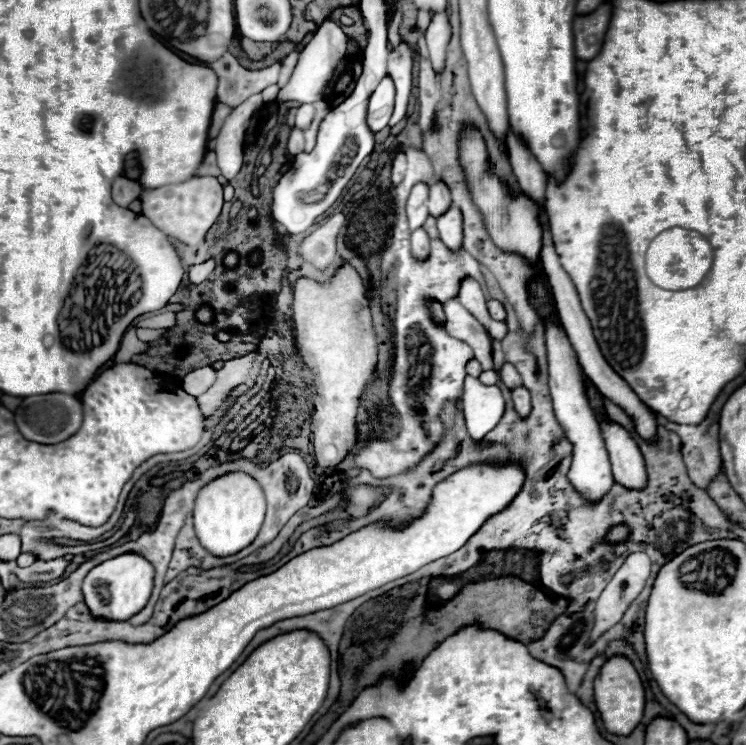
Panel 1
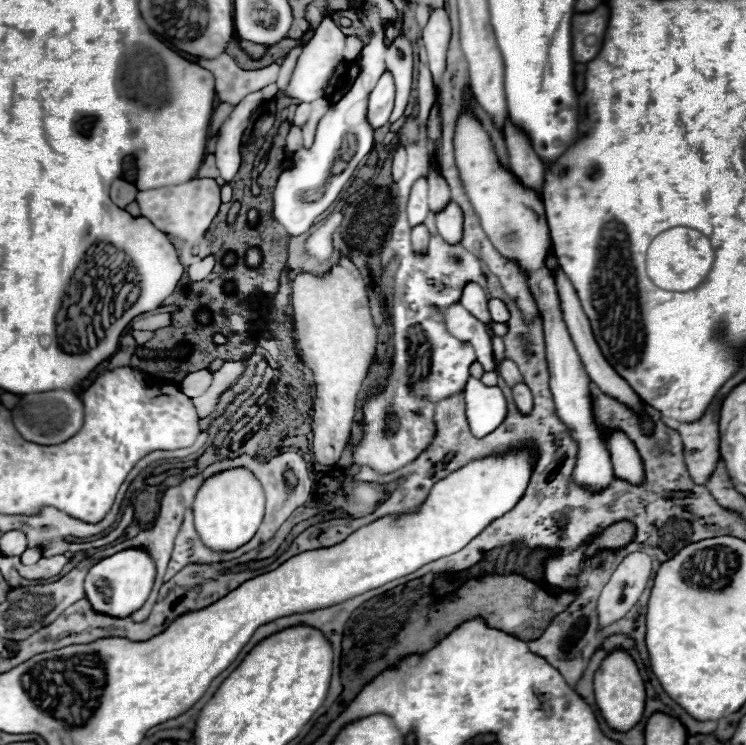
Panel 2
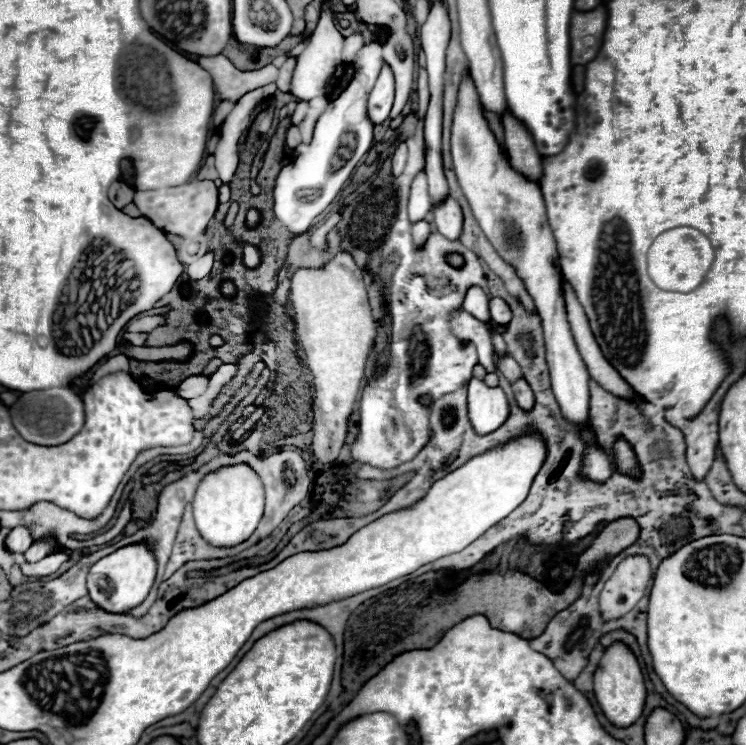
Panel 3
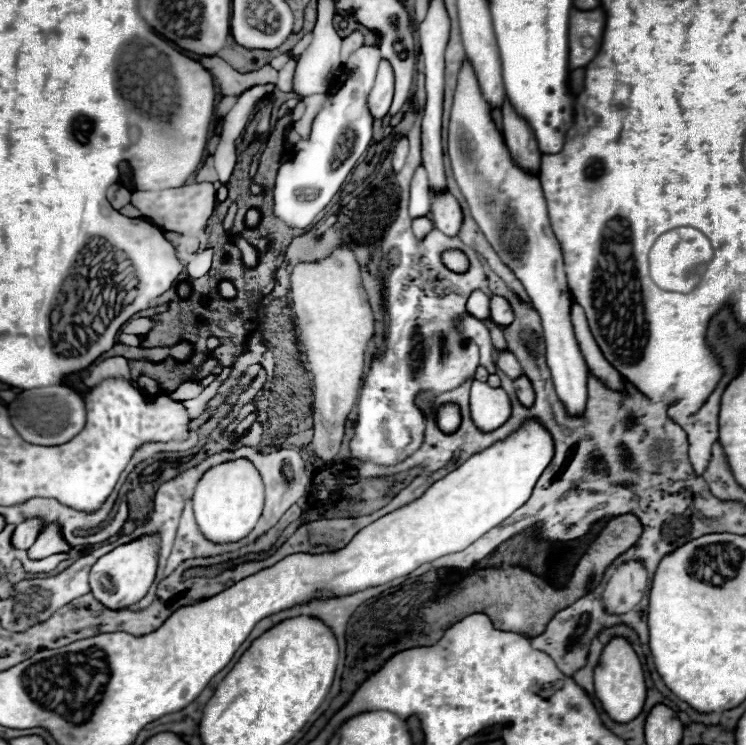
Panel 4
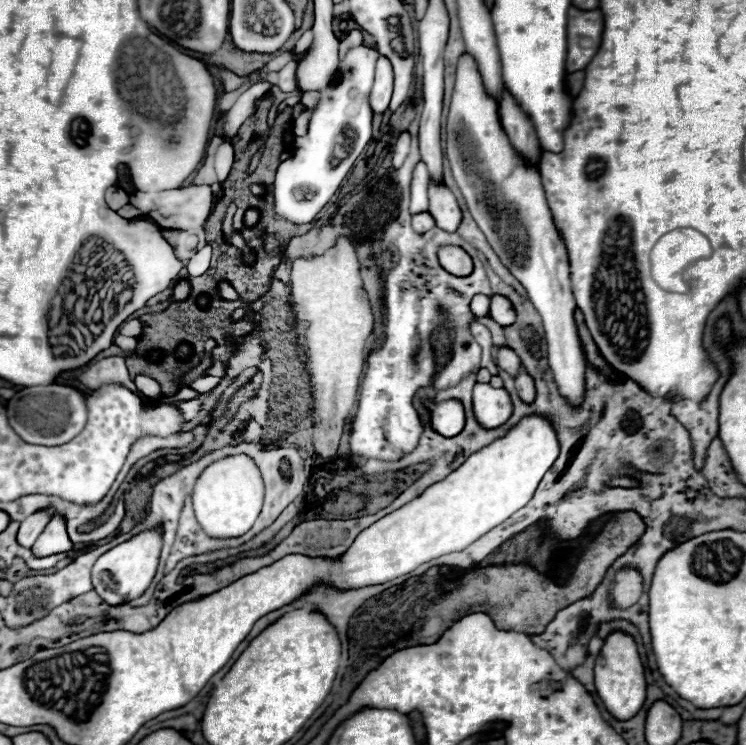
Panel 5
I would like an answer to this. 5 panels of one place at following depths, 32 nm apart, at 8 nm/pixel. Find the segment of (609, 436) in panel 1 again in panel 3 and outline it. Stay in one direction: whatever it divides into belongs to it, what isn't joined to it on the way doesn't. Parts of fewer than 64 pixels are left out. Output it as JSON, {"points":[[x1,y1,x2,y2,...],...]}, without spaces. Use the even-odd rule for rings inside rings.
{"points":[[618,440,616,446,614,446,614,450,616,450,616,462,618,462,620,470,622,470,622,472,628,472,628,474,636,474,636,472,638,472,636,456,634,456,632,448,628,446,628,442]]}

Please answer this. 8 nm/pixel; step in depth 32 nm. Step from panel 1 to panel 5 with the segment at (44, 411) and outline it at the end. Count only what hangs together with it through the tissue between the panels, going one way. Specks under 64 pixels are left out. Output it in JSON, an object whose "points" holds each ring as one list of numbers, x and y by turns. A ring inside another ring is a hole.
{"points":[[50,384,50,386,32,386,32,388,18,390,6,402,6,416,12,430,24,442,40,444,40,446,60,446,70,442,74,436,82,432,82,428,86,426,88,410,82,392,70,386]]}

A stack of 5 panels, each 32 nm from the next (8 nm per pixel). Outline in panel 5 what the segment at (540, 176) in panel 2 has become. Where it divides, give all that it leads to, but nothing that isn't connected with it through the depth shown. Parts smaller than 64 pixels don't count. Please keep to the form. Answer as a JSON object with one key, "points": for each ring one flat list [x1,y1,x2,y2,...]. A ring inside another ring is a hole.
{"points":[[506,86,502,90,502,100,500,100,500,118,502,118,504,130,510,136,512,146,522,156,526,156,534,162,540,162,540,144,538,144,534,124,526,116,526,112,518,106,518,102,514,100,514,96,508,92]]}

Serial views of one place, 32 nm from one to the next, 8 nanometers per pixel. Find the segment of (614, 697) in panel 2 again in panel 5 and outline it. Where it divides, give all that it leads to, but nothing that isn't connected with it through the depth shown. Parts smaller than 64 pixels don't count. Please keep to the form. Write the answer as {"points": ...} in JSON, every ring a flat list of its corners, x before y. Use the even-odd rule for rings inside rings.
{"points":[[616,630,606,636,602,650,596,658,594,682,596,682,596,692,604,702,606,710,614,714,618,720,628,720,642,708,646,698,646,678,644,678,644,666,638,654,638,646,630,634]]}

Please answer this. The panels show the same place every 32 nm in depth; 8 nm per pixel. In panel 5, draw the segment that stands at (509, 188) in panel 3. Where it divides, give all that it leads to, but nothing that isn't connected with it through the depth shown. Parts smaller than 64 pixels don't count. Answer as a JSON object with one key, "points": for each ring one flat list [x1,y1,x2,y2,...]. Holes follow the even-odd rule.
{"points":[[464,52,456,64,456,84,446,122,446,156,472,218,502,264,520,280,530,302,542,316,548,340,548,362,560,394,572,404,580,404,584,398,586,364,574,322,576,300,570,282,568,252,552,220,540,170,516,156,508,134,502,130,498,102,488,96,478,64,468,52]]}

